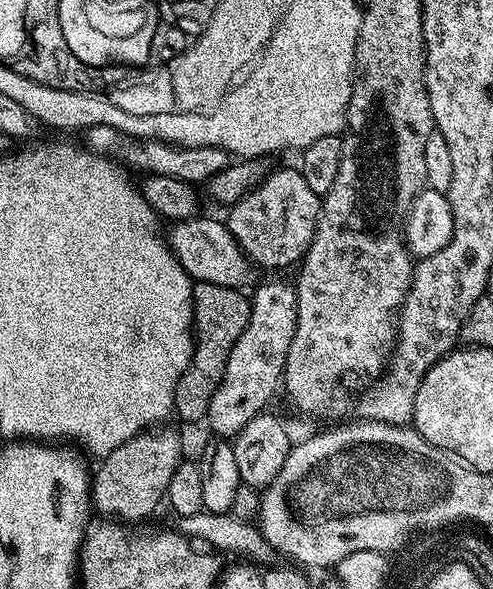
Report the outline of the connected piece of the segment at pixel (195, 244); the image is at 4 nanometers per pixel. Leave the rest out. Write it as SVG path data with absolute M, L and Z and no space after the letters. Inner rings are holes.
M200 214L191 220L181 220L170 225L171 233L166 233L167 247L177 258L177 262L195 282L209 282L217 286L242 289L243 284L256 283L253 265L247 255L239 249L239 244L222 219L210 220Z

